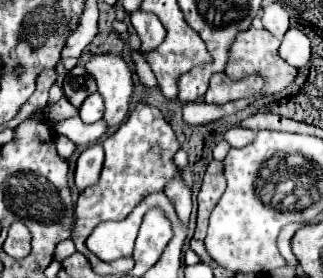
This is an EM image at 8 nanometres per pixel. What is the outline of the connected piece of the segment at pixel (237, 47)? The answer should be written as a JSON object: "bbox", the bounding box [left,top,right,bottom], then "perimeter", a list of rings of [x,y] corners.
{"bbox":[224,26,298,98],"perimeter":[[[250,26],[248,30],[240,32],[240,34],[236,36],[236,40],[232,42],[232,46],[230,46],[230,50],[228,50],[228,62],[226,62],[224,74],[226,74],[228,78],[234,78],[234,82],[236,82],[236,80],[242,80],[242,78],[248,78],[248,76],[252,76],[252,74],[260,76],[260,78],[264,80],[264,86],[262,86],[262,90],[258,92],[260,98],[284,90],[286,86],[290,86],[290,84],[296,80],[298,70],[292,68],[290,64],[286,64],[286,62],[278,56],[278,46],[280,46],[280,40],[274,38],[268,30]]]}

